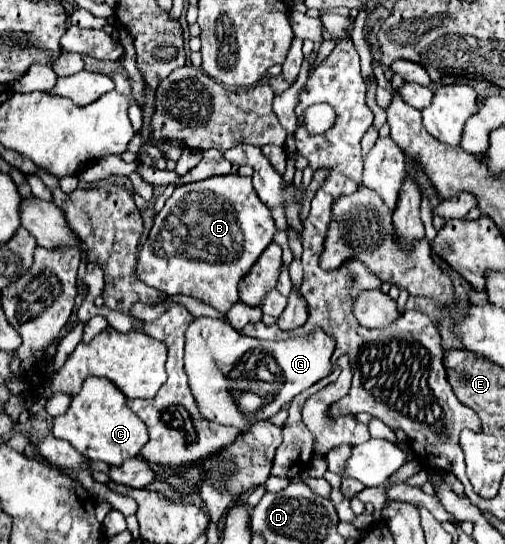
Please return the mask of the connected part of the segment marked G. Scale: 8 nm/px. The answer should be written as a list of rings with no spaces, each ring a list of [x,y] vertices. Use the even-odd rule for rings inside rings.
[[[195,317],[185,333],[185,373],[189,377],[189,389],[195,397],[197,409],[207,421],[247,431],[251,423],[271,419],[295,395],[299,395],[303,389],[311,387],[319,379],[327,377],[331,373],[329,359],[333,349],[335,341],[327,337],[321,329],[317,329],[311,337],[291,337],[285,341],[259,341],[255,337],[239,333],[237,329],[231,329],[231,325],[223,319]],[[263,363],[267,367],[265,373],[261,371]],[[249,367],[253,369],[253,373],[251,379],[247,381],[247,389],[263,399],[263,407],[253,417],[243,417],[237,405],[237,399],[241,395],[239,373]]]

